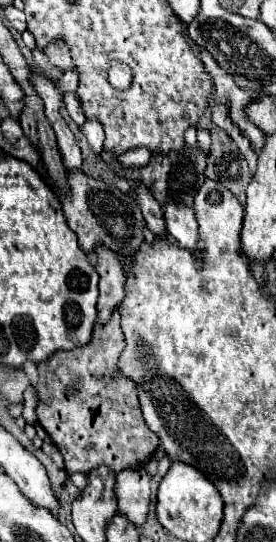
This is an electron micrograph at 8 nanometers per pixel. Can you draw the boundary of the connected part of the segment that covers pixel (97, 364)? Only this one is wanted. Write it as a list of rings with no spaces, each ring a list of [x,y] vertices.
[[[114,307],[108,323],[96,321],[88,345],[76,347],[72,351],[56,351],[50,359],[46,359],[46,363],[38,363],[38,381],[32,385],[38,397],[38,423],[44,427],[44,431],[62,453],[68,475],[76,471],[88,473],[100,465],[106,465],[116,473],[128,467],[140,467],[154,455],[160,445],[158,435],[154,435],[154,431],[150,431],[142,419],[136,397],[136,383],[130,377],[122,375],[122,371],[118,371],[118,359],[124,345],[126,343],[120,329],[120,307]]]

